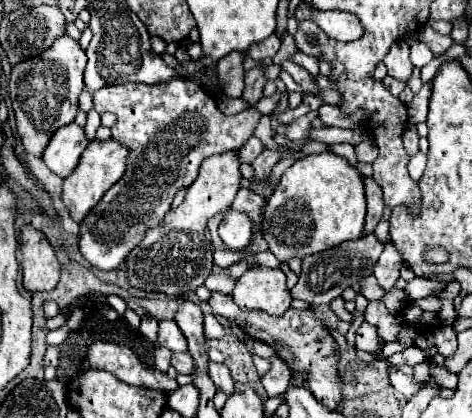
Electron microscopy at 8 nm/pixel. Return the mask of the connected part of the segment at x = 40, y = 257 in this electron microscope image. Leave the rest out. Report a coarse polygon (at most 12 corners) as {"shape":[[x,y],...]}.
{"shape":[[19,228],[23,286],[53,290],[61,264],[43,232]]}

